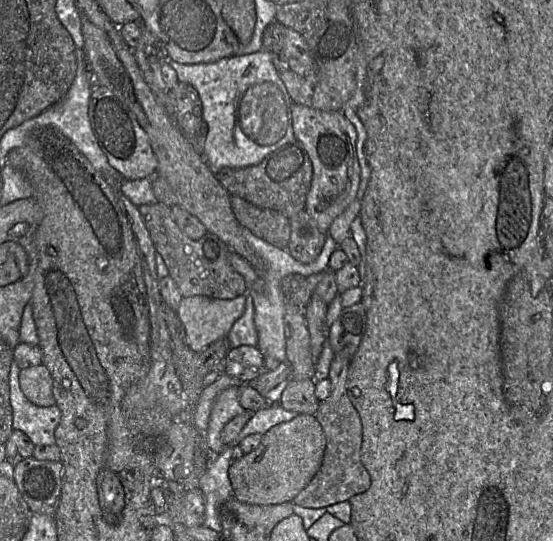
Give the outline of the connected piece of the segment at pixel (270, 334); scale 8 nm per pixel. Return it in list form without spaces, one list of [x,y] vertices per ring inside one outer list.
[[[244,228],[243,234],[246,241],[254,248],[263,260],[263,271],[259,274],[261,278],[261,289],[250,290],[254,303],[254,323],[258,333],[257,347],[261,351],[264,363],[268,357],[274,357],[280,362],[287,360],[286,354],[286,328],[285,308],[286,296],[282,292],[282,281],[285,277],[295,274],[311,276],[315,273],[324,273],[329,267],[330,256],[338,247],[332,236],[328,234],[323,249],[318,258],[311,263],[302,263],[296,260],[287,247],[279,247],[253,234]]]

